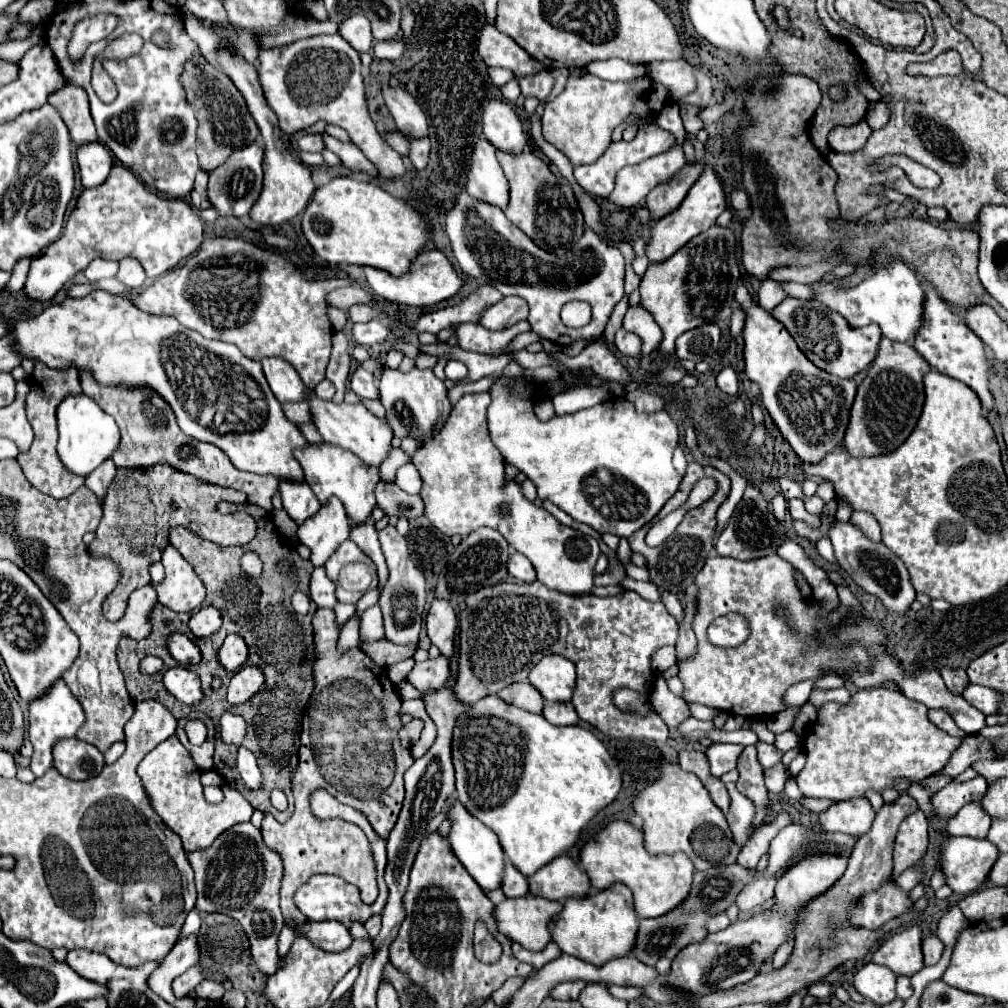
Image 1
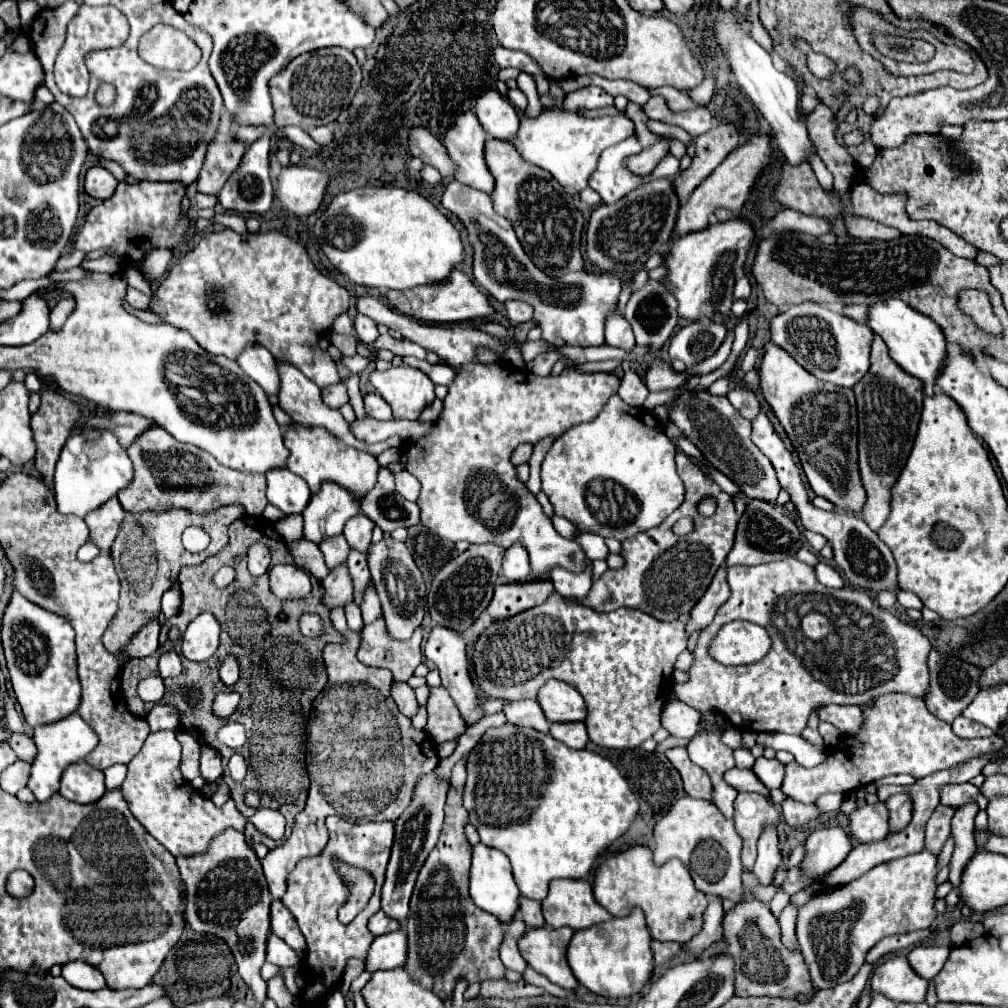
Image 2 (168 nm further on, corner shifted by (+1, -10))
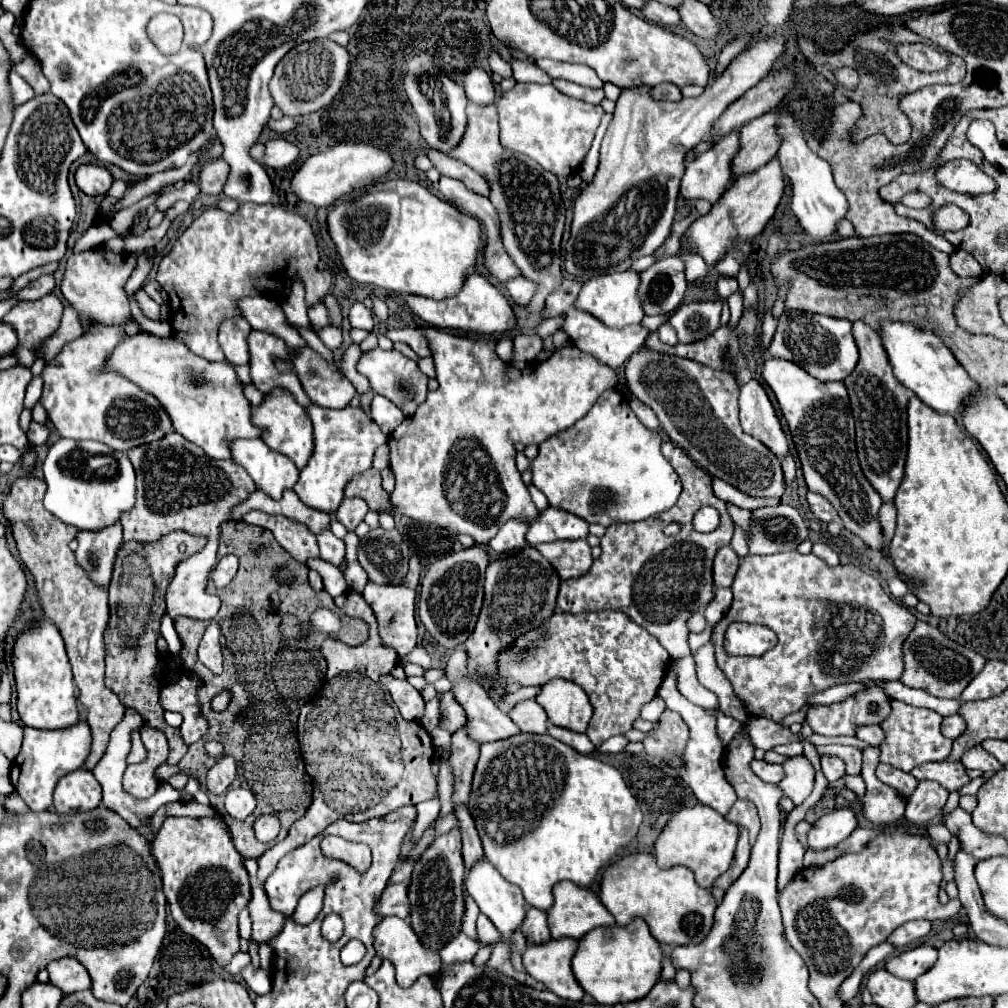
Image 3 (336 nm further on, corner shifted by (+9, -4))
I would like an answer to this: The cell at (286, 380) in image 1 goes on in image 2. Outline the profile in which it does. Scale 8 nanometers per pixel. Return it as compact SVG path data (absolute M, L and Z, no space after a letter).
M248 346L240 356L238 364L242 370L262 386L268 396L278 396L280 378L278 378L278 362L264 346Z

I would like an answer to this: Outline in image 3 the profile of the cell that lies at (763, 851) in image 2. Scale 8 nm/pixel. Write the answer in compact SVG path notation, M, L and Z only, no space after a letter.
M736 800L726 818L730 822L746 828L748 834L750 834L750 842L754 844L754 840L758 836L758 830L760 830L760 818L758 818L758 812L756 812L754 804L750 804L750 800Z

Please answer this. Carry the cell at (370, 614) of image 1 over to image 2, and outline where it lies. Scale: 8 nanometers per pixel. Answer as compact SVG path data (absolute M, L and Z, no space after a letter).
M366 590L366 594L364 594L364 602L362 602L360 610L362 610L364 624L372 624L372 622L376 622L376 620L382 616L380 600L378 600L378 594L376 594L374 590Z

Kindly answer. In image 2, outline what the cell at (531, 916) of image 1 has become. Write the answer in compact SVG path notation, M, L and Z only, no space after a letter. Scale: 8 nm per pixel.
M550 926L526 928L522 938L518 938L518 948L522 958L538 974L562 988L576 990L578 980L566 962L566 946L572 934L574 930L570 930L570 926L564 926L562 930L550 930Z

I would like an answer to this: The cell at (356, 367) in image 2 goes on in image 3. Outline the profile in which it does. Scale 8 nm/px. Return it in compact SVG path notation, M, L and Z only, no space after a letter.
M266 294L250 296L238 300L238 310L242 312L242 318L246 318L252 324L252 328L282 338L290 348L306 346L300 334L286 324L286 316L282 312L280 300L274 300Z

